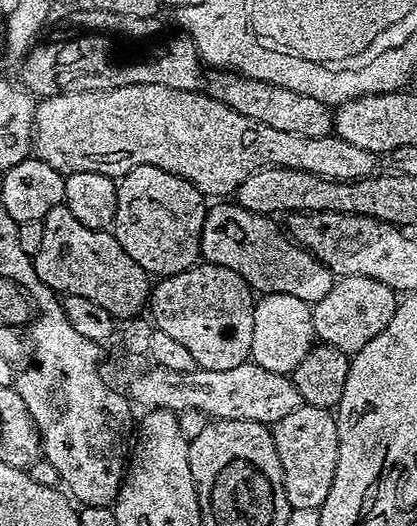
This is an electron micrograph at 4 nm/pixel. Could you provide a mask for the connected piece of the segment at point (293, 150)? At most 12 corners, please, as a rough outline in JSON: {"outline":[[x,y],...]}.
{"outline":[[159,84],[37,101],[35,157],[156,166],[226,198],[261,168],[329,180],[379,157]]}

